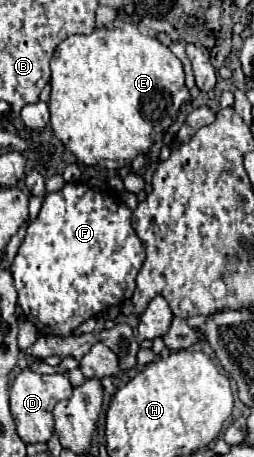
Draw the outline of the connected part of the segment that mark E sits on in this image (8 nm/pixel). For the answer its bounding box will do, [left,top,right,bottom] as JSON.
[51,17,189,169]

